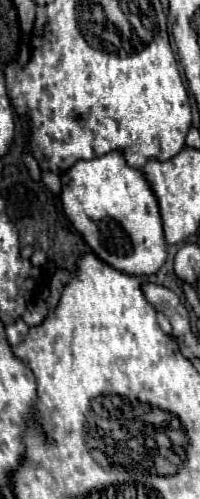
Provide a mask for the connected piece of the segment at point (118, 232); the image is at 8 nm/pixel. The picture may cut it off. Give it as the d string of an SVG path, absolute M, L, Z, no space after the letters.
M120 150L108 152L100 158L92 160L78 160L74 166L70 166L62 176L62 208L72 226L82 234L84 242L90 246L90 250L108 266L126 272L126 274L138 274L138 276L152 276L158 272L158 268L166 260L166 240L162 230L162 218L158 210L158 200L144 176L142 170L132 168L126 164L124 154Z

